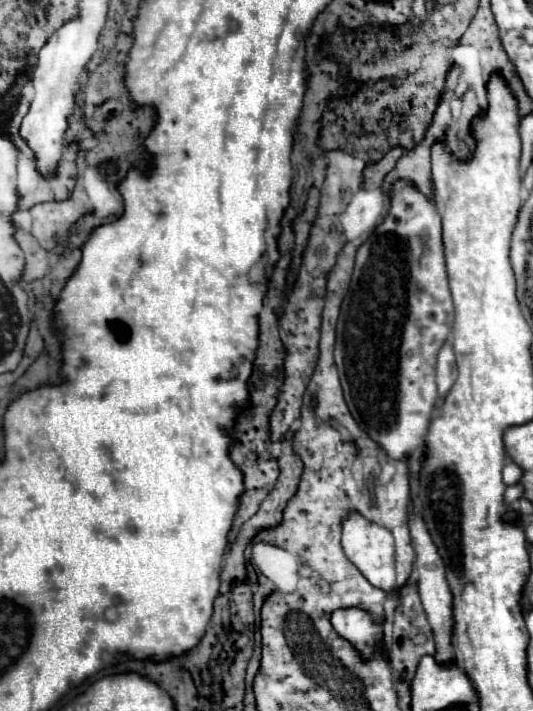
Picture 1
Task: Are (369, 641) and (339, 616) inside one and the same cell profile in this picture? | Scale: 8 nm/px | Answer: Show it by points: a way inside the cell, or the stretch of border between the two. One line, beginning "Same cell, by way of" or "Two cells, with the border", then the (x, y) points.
Same cell, by way of (343, 632)

